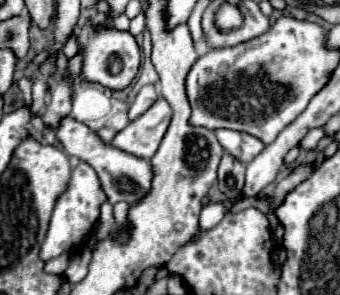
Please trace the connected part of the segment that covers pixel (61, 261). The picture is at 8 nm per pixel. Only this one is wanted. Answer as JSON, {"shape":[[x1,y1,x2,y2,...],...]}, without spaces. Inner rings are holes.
{"shape":[[64,252,64,254,48,260,44,270,50,272,50,274,62,274,62,272,68,268,68,264,70,264,70,252]]}

